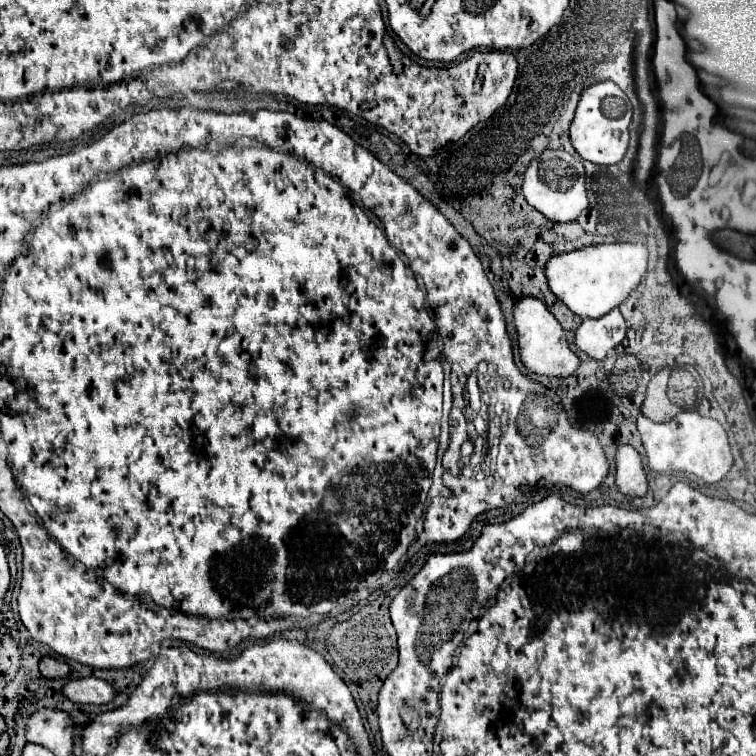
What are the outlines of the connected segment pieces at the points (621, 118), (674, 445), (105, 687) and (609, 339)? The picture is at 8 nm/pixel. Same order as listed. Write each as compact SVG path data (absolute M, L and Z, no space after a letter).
M600 81L588 87L580 97L576 117L570 125L572 145L586 161L592 161L596 165L616 165L622 161L628 149L630 121L632 121L632 107L626 93L612 81Z
M680 411L666 423L638 415L638 431L648 455L648 467L656 473L692 473L706 483L718 483L728 475L734 463L724 427L716 419L702 417L696 411Z
M86 677L86 679L76 679L76 681L66 683L64 695L74 703L104 705L104 703L110 703L116 697L116 691L110 683L106 683L102 679Z
M620 309L610 311L600 319L584 319L576 331L576 345L592 359L604 359L610 349L626 337L626 323Z

